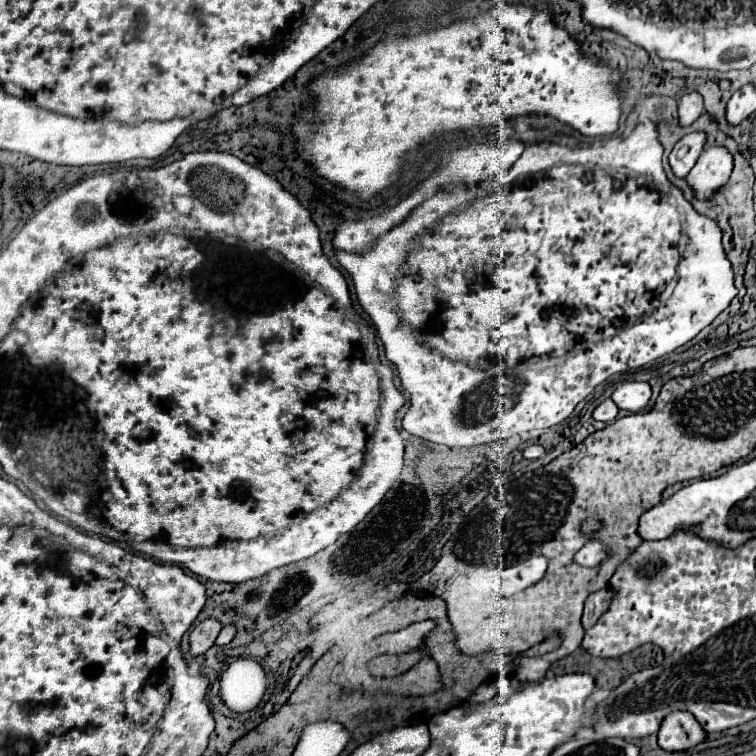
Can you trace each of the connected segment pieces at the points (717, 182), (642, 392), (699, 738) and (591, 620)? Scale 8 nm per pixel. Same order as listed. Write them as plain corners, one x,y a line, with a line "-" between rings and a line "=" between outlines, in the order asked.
718,145
718,147
708,147
700,153
696,165
688,173
688,183
696,191
698,199
710,199
710,195
726,183
734,167
734,157
732,153
=
622,383
614,389
612,401
618,405
618,409
638,413
648,405
650,395
652,391
648,383
=
684,711
670,713
658,731
658,745
664,751
686,751
706,741
706,731
700,723
=
604,587
596,593
590,593
584,601
584,613
582,613
582,625
594,625
602,613
610,607
610,601
614,597
614,591
610,587

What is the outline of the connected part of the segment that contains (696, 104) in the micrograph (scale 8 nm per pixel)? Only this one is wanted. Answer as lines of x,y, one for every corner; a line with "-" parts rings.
690,91
690,93
684,93
680,99
678,99
678,115
680,115
680,125
692,125
698,115
704,111
704,105
702,105
702,95
698,91

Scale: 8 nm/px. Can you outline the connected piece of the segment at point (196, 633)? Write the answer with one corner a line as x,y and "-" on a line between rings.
204,619
190,631
190,651
192,655
200,655
210,649
222,629
222,623
216,619

